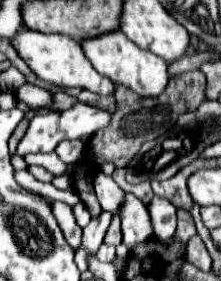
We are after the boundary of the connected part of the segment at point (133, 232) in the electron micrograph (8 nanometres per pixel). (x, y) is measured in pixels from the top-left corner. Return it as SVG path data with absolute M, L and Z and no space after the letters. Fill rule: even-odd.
M124 193L122 207L118 211L122 219L122 233L124 233L124 245L132 249L134 245L146 241L154 235L150 225L150 215L146 211L146 205L132 193Z

